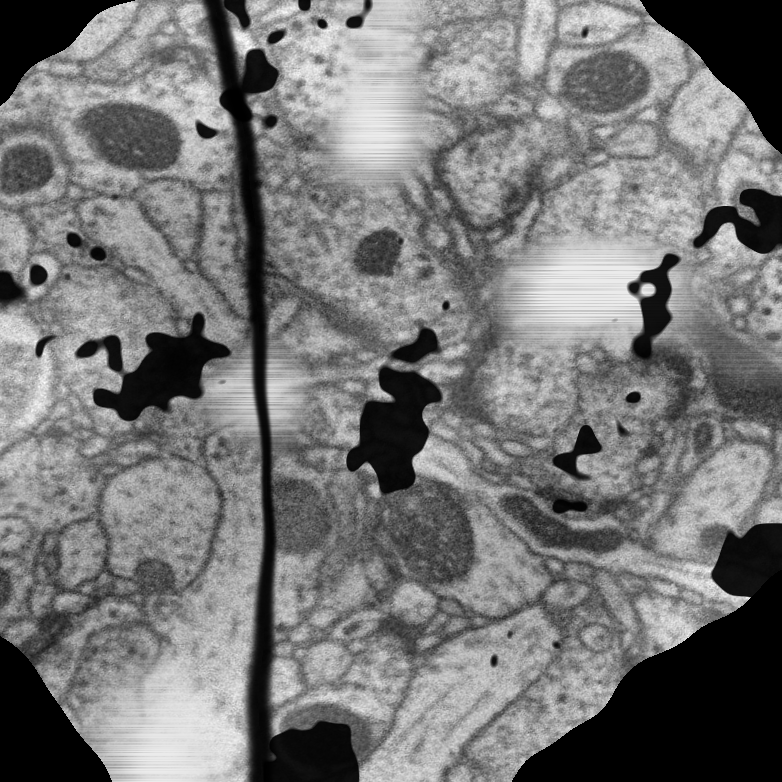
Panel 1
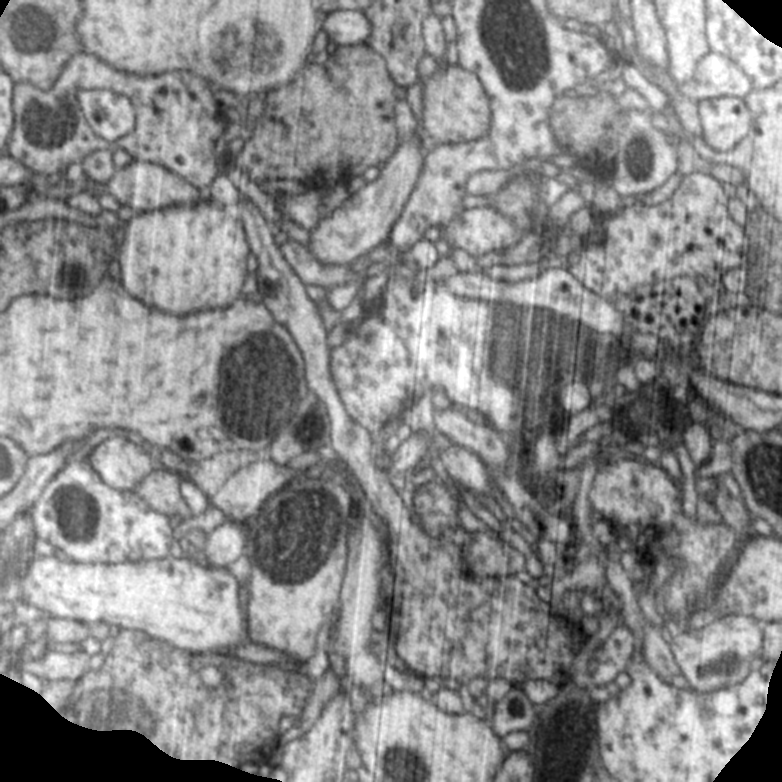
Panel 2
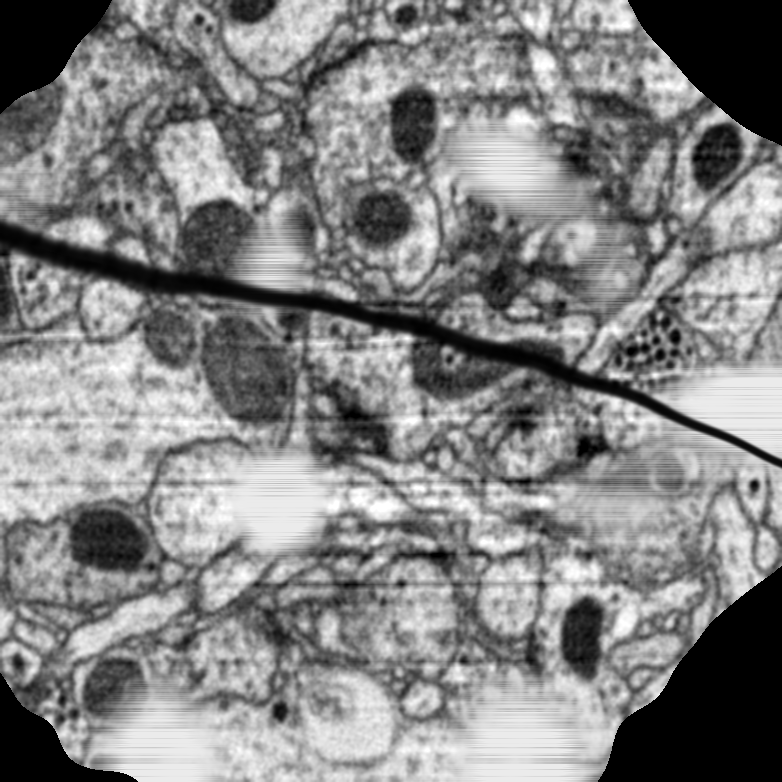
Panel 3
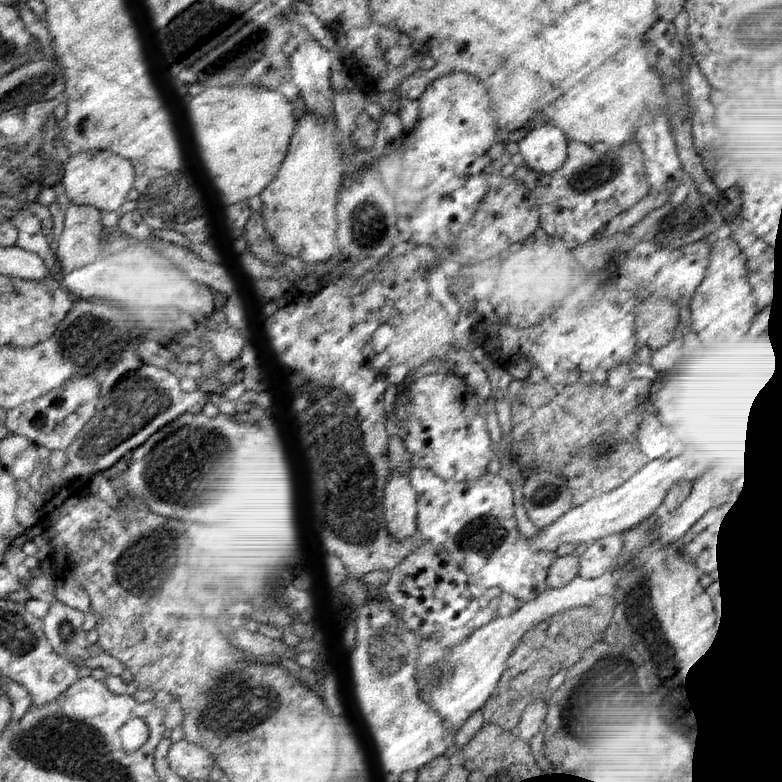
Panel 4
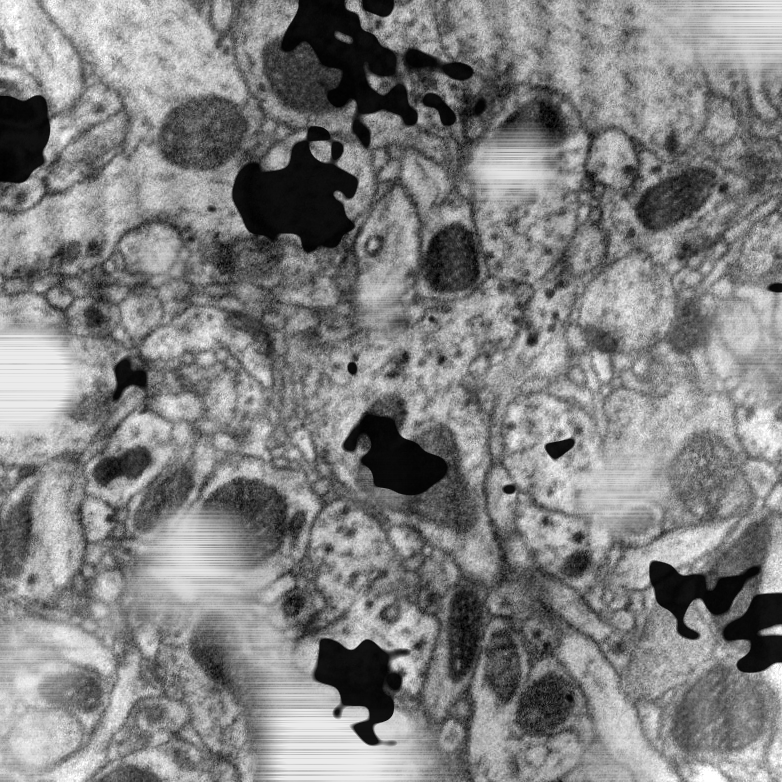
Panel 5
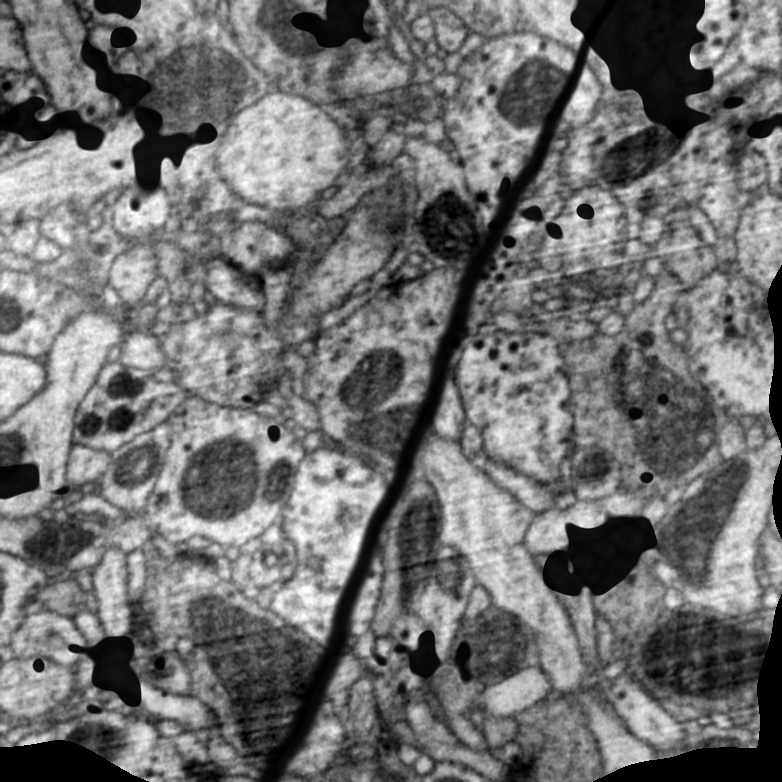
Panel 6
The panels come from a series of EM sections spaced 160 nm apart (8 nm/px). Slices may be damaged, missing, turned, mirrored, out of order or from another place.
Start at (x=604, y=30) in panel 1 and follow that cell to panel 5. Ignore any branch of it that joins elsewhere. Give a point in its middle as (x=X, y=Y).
(x=503, y=759)

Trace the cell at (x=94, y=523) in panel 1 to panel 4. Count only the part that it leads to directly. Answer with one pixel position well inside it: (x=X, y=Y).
(x=299, y=206)

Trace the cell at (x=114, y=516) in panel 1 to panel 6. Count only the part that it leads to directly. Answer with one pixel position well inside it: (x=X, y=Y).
(x=281, y=152)

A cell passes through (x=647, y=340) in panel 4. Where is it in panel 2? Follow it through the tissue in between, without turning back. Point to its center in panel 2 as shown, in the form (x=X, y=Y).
(x=567, y=1)

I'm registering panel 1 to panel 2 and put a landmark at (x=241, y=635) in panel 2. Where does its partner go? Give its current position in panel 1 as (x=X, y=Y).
(x=517, y=640)

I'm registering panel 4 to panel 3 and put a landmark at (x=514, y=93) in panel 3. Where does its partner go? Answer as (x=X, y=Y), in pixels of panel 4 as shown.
(x=202, y=639)

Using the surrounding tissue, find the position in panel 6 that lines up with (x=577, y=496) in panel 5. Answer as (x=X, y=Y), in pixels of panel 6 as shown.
(x=537, y=443)

